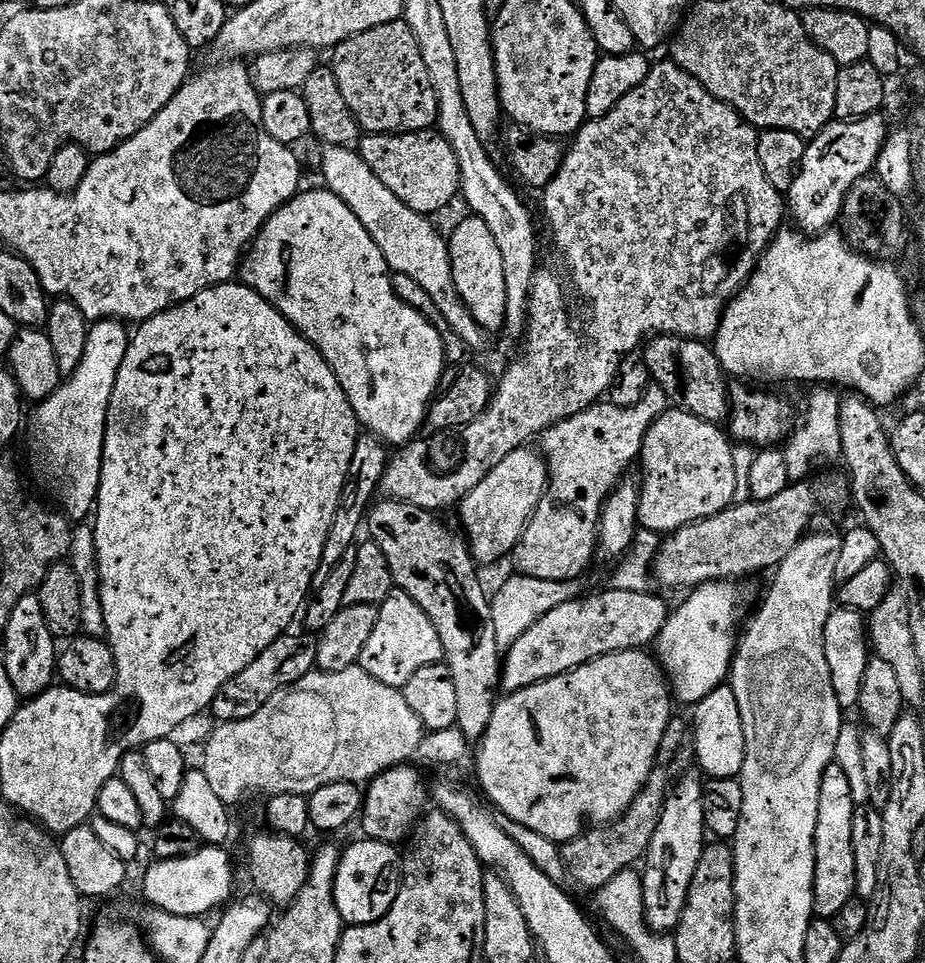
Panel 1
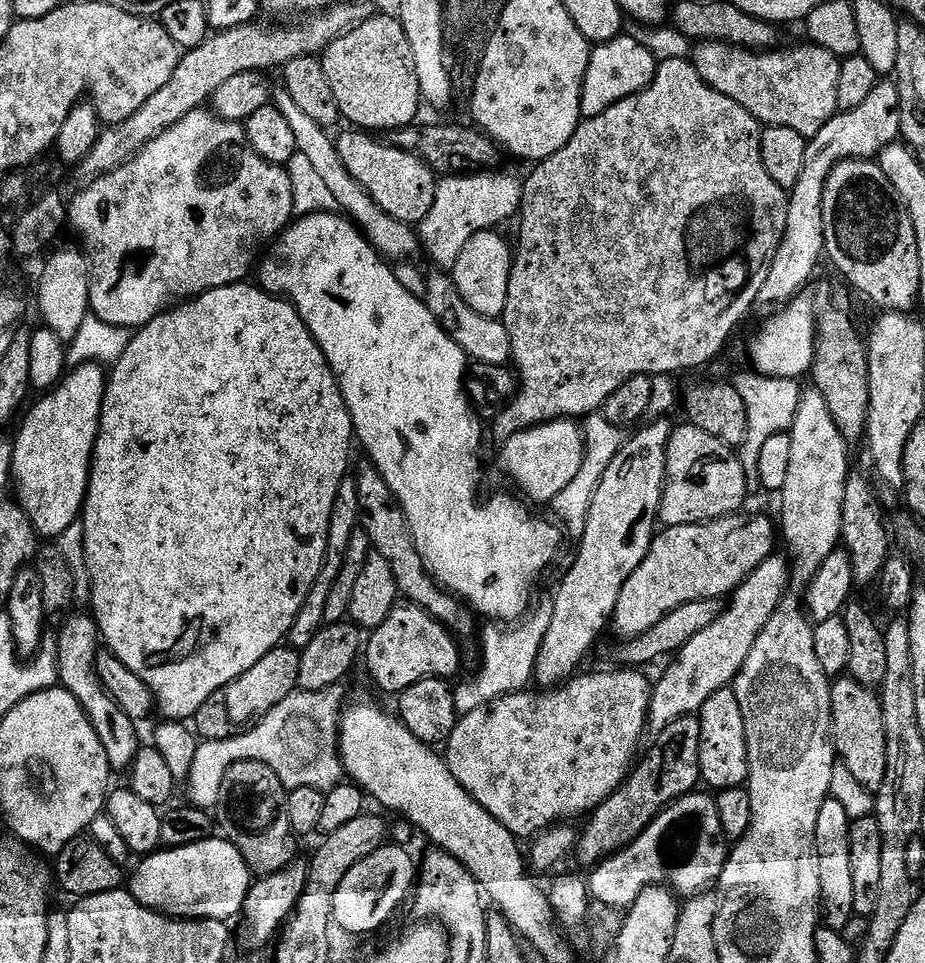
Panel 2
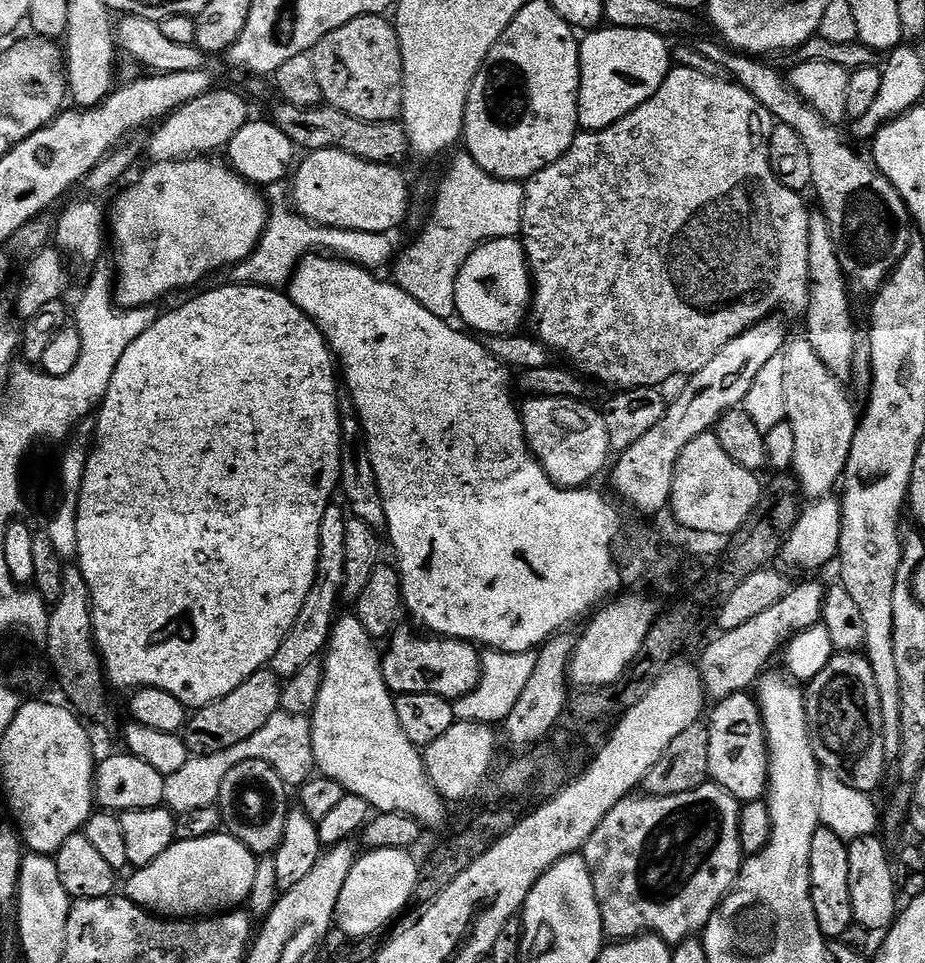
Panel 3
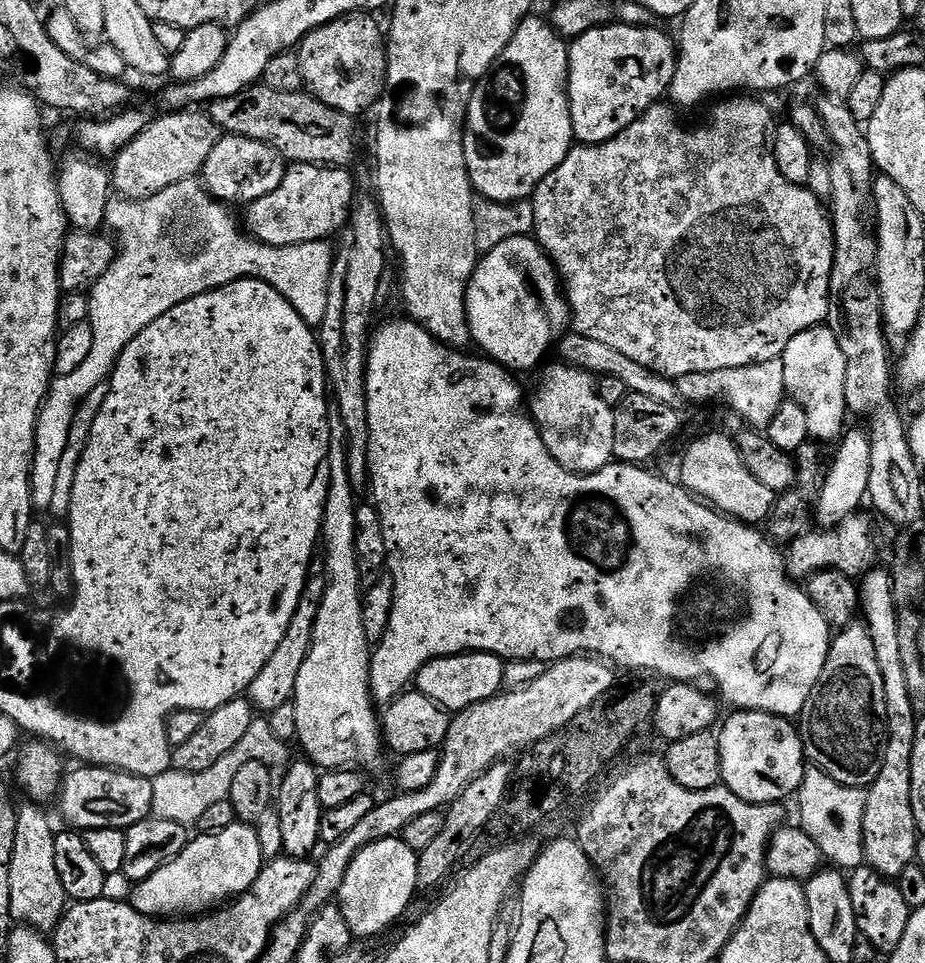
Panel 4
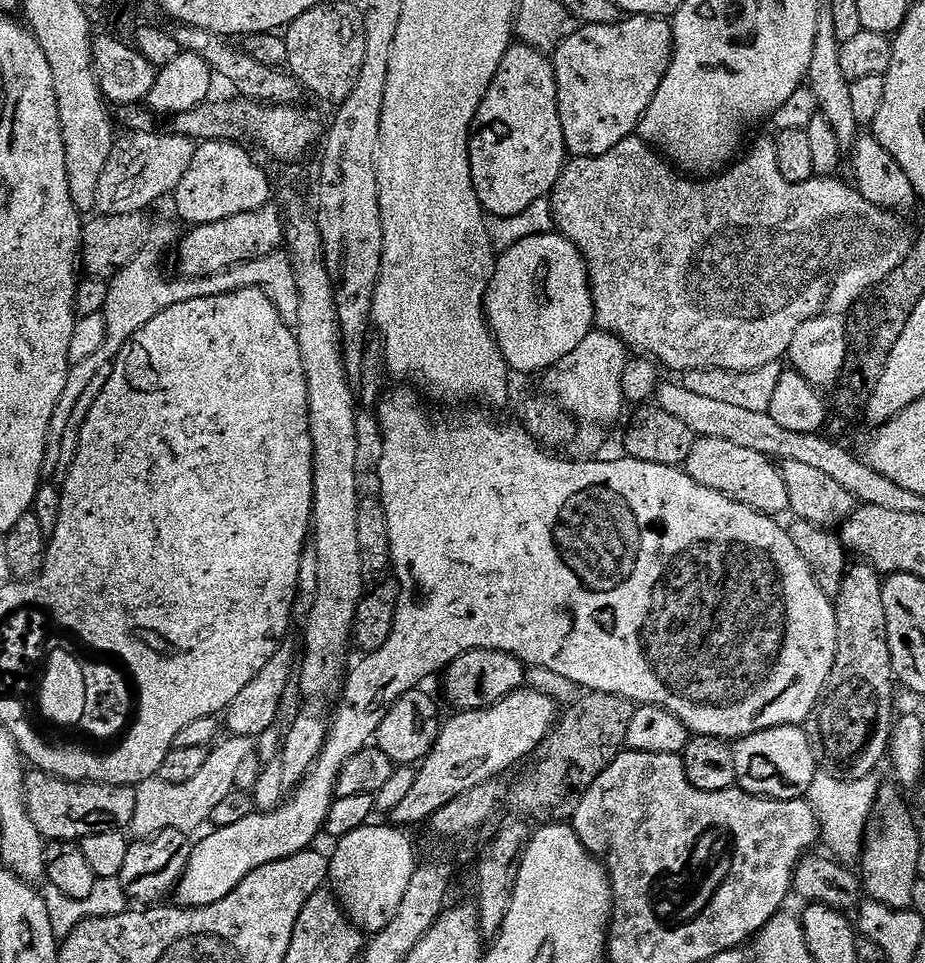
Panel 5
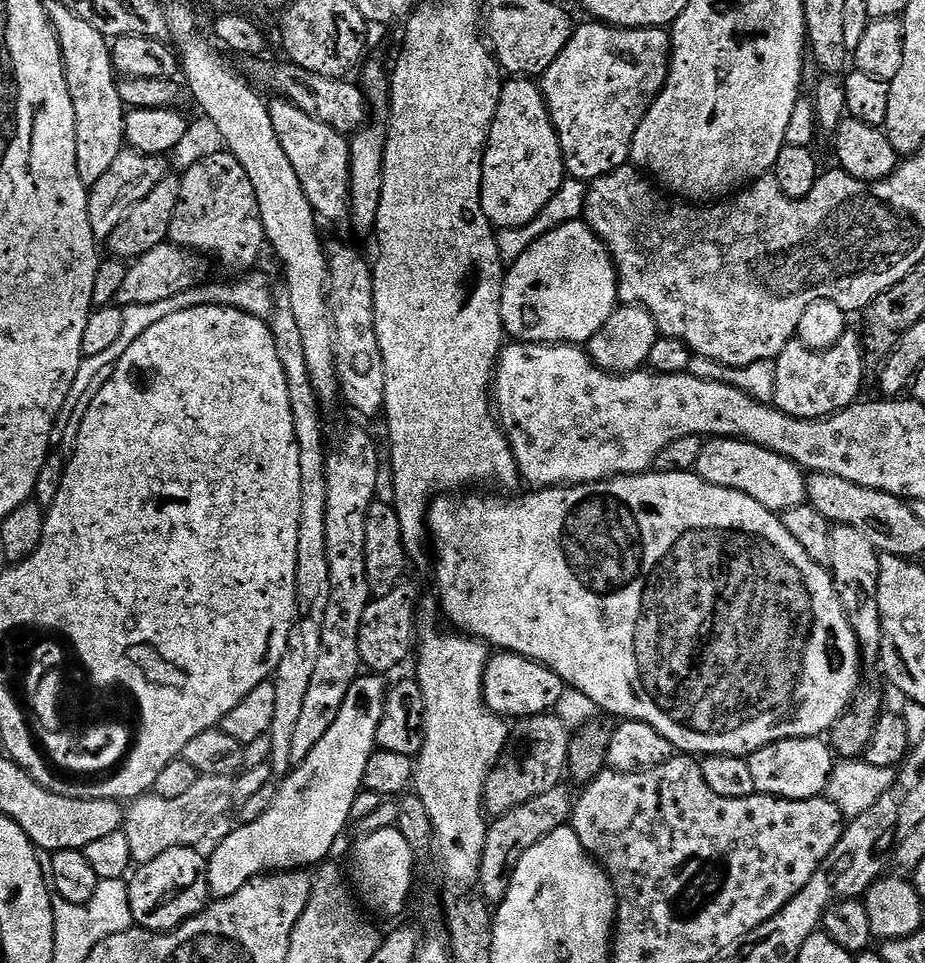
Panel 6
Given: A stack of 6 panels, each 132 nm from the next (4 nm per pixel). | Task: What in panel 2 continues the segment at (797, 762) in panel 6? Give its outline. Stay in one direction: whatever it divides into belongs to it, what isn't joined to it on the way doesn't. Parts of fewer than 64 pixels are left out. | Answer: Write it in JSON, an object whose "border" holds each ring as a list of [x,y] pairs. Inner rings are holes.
{"border":[[[735,687],[710,694],[698,713],[700,717],[700,778],[709,789],[739,788],[748,779],[746,726],[742,706],[738,706]]]}

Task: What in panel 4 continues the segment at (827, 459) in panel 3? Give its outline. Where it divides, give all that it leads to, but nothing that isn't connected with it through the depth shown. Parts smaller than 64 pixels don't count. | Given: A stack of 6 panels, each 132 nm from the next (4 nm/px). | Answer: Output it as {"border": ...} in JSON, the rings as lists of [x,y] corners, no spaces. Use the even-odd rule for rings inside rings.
{"border":[[[826,326],[811,328],[792,339],[782,359],[786,374],[784,391],[802,406],[809,437],[816,442],[839,441],[846,431],[844,416],[849,415],[849,410],[846,406],[846,358],[842,358],[838,338],[834,338]]]}

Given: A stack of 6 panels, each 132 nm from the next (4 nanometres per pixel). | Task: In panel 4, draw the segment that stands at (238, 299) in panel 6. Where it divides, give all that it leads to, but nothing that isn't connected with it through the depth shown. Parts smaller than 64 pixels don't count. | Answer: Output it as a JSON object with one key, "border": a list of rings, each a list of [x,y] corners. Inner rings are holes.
{"border":[[[199,179],[183,180],[174,186],[166,186],[166,190],[158,190],[158,194],[154,194],[145,200],[126,200],[123,196],[116,194],[109,200],[106,206],[106,218],[104,219],[107,231],[114,234],[118,241],[118,251],[114,262],[110,266],[110,270],[106,270],[106,274],[102,274],[102,278],[98,278],[98,282],[91,288],[88,301],[90,302],[90,314],[86,323],[94,330],[94,346],[90,350],[90,355],[86,358],[86,362],[82,362],[82,366],[78,366],[78,370],[72,371],[65,376],[56,376],[53,379],[52,386],[48,390],[48,396],[44,400],[43,406],[40,407],[40,417],[36,423],[36,459],[32,461],[32,502],[37,509],[51,509],[54,502],[54,485],[58,479],[58,466],[62,462],[62,453],[66,451],[66,442],[70,438],[70,425],[74,422],[74,414],[78,414],[80,408],[85,407],[88,395],[99,386],[100,383],[107,381],[112,375],[112,371],[116,368],[118,358],[126,350],[126,346],[130,346],[130,342],[134,342],[134,338],[138,338],[138,334],[142,334],[142,330],[146,330],[146,326],[150,326],[150,322],[158,322],[158,318],[162,318],[162,314],[166,314],[170,310],[174,310],[174,306],[178,306],[182,302],[186,302],[190,298],[198,298],[207,292],[218,290],[222,286],[230,286],[239,280],[261,280],[270,286],[274,286],[274,290],[278,290],[278,294],[282,294],[282,298],[286,298],[286,302],[290,302],[290,306],[294,306],[294,310],[298,310],[298,314],[302,314],[302,318],[314,330],[319,329],[322,318],[326,318],[326,298],[330,290],[330,274],[332,273],[332,257],[334,248],[328,240],[315,240],[314,242],[302,242],[298,246],[266,246],[261,240],[257,240],[248,235],[247,231],[242,230],[242,224],[236,221],[236,216],[229,205],[215,200],[204,187]]]}

